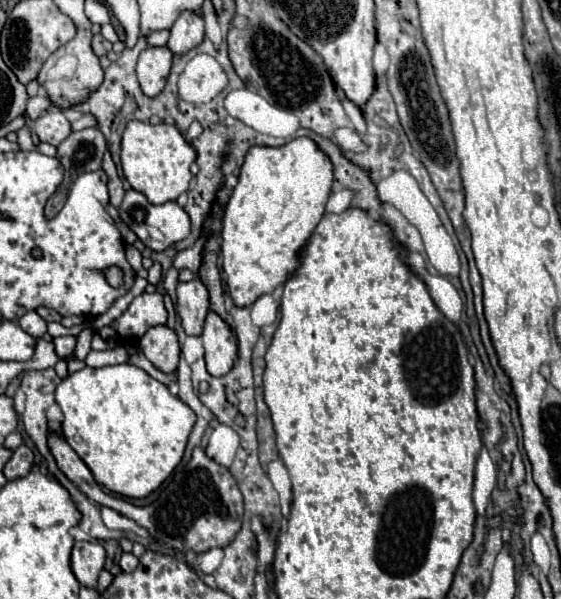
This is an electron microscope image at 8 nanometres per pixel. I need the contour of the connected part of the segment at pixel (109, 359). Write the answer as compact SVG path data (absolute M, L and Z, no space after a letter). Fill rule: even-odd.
M115 347L115 349L105 349L105 351L89 351L85 363L89 367L107 367L107 365L117 365L117 363L127 363L129 353L125 347Z

